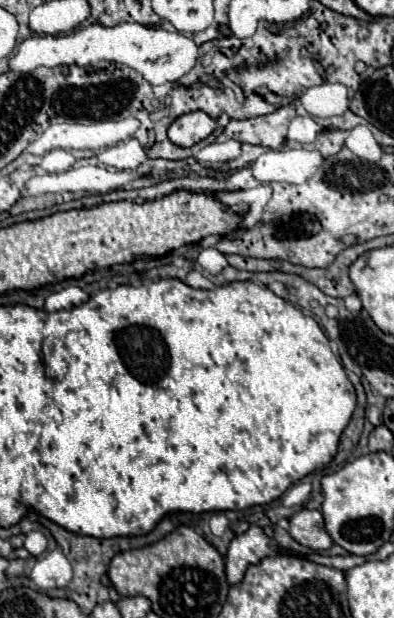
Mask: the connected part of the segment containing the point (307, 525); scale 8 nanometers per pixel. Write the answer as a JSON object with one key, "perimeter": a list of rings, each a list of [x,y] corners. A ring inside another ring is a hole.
{"perimeter":[[[301,508],[289,518],[289,524],[291,524],[289,534],[299,544],[303,544],[315,552],[329,550],[333,546],[333,540],[327,534],[325,524],[323,524],[323,514],[319,510]]]}

